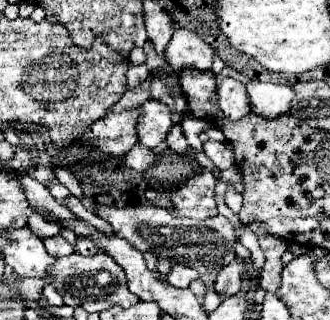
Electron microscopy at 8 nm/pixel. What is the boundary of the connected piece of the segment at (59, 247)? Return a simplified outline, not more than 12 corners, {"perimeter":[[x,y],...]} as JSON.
{"perimeter":[[61,235],[45,239],[47,251],[55,257],[73,253],[73,245]]}

